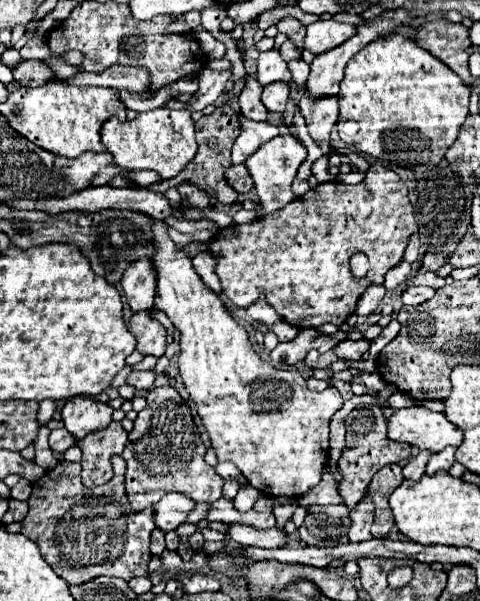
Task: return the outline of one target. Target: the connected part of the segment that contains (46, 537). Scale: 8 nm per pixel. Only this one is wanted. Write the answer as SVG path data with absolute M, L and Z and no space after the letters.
M120 455L112 457L114 477L106 483L106 493L98 495L98 489L88 489L80 481L80 463L60 461L52 471L46 471L36 483L32 483L32 495L28 499L30 513L22 521L22 531L26 537L36 541L40 545L40 553L44 561L66 579L70 585L86 583L98 575L114 575L124 577L126 581L136 575L148 575L148 561L150 561L150 533L156 529L154 523L154 507L142 509L140 513L132 513L130 503L124 493L124 481L122 473L126 469L126 463Z

